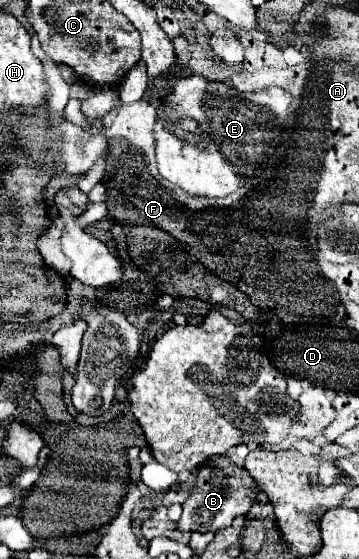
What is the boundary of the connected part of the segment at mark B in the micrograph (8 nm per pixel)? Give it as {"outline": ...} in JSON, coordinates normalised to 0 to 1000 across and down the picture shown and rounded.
{"outline":[[[632,814],[599,818],[593,835],[565,835],[532,878],[532,889],[510,903],[510,921],[493,932],[504,950],[610,950],[649,936],[660,921],[682,921],[716,889],[716,868],[677,835],[660,835]]]}

